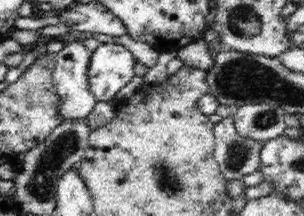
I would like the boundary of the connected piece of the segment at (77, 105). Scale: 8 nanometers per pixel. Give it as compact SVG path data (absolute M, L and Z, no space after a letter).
M77 40L56 53L53 83L59 96L57 116L61 123L80 122L93 111L97 100L87 84L87 67L91 53Z

